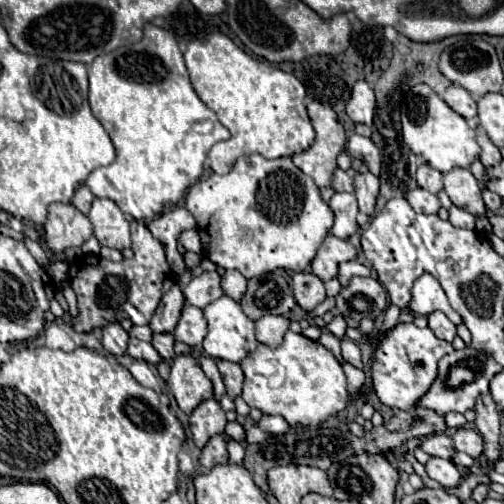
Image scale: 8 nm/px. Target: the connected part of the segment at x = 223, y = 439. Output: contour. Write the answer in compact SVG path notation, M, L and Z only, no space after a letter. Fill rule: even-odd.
M219 433L215 435L203 449L201 453L201 465L205 467L213 467L217 463L227 463L227 443L231 441L231 437L227 433Z

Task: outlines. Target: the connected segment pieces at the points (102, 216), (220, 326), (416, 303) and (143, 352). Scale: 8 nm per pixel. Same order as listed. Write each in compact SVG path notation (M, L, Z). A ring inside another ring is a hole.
M95 199L87 217L93 225L93 235L97 237L99 245L119 251L131 247L129 221L111 199Z
M223 295L217 301L209 303L203 309L203 313L205 313L205 319L209 323L209 333L203 339L203 349L209 357L241 363L251 351L255 351L257 339L255 339L255 333L253 333L253 321L243 313L243 309L237 301Z
M423 275L413 285L413 299L409 309L415 315L431 315L433 311L445 313L453 323L461 323L461 317L451 309L443 289L439 287L437 279L431 275Z
M129 339L129 347L127 347L127 353L133 357L133 359L143 359L151 365L157 365L159 363L159 353L153 349L151 343L145 343L145 341L139 341L139 339Z

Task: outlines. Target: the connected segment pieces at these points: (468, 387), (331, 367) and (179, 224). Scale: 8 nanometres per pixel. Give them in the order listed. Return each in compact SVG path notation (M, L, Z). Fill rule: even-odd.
M465 347L461 351L453 351L451 355L445 355L439 361L439 373L437 379L433 381L433 385L429 387L429 391L417 401L415 407L425 407L431 411L437 411L437 415L445 415L449 411L459 411L465 413L467 409L471 409L475 405L477 395L485 393L489 389L489 381L495 373L499 373L503 367L499 363L495 363L495 359L483 351Z
M287 331L277 349L259 345L255 355L259 361L249 361L243 365L245 383L241 397L249 407L255 407L265 415L281 415L291 427L319 427L355 403L349 395L347 377L341 363L329 349L301 333Z
M177 207L173 211L163 213L161 217L153 219L147 227L149 227L151 235L165 247L165 257L167 257L169 267L177 275L181 275L187 267L181 259L181 253L177 251L177 239L181 235L181 231L197 227L197 221L193 219L193 215L189 215L189 211L185 207Z

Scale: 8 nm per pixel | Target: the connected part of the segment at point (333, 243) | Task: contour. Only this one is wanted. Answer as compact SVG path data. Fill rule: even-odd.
M327 235L325 241L321 243L315 259L311 261L311 271L321 281L327 281L327 279L337 275L337 265L339 263L351 261L355 257L357 257L357 251L349 241L339 239L335 235Z

